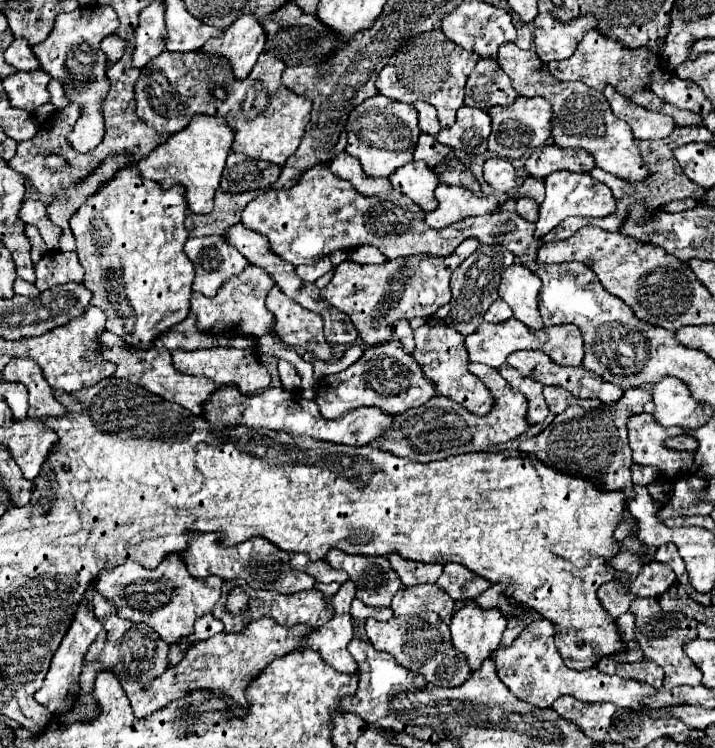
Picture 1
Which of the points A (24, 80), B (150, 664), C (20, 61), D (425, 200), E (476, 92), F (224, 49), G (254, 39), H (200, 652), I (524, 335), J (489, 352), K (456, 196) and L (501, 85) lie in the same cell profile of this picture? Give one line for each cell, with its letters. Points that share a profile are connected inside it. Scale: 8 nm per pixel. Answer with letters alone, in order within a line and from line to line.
A
B
C
D
E L
F G
H
I J
K

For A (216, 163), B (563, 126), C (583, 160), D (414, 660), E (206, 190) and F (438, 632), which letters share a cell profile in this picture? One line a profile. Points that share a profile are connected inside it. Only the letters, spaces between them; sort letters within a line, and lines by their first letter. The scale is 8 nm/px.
A E
B
C
D F

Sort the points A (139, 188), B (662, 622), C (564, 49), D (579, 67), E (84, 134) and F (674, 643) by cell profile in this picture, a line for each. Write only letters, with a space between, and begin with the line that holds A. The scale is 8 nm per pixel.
A
B F
C
D
E

